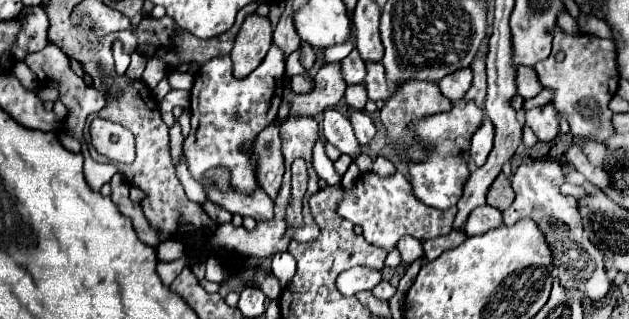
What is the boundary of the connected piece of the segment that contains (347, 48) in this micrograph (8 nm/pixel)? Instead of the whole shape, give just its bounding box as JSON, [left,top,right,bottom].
[325,39,355,63]

